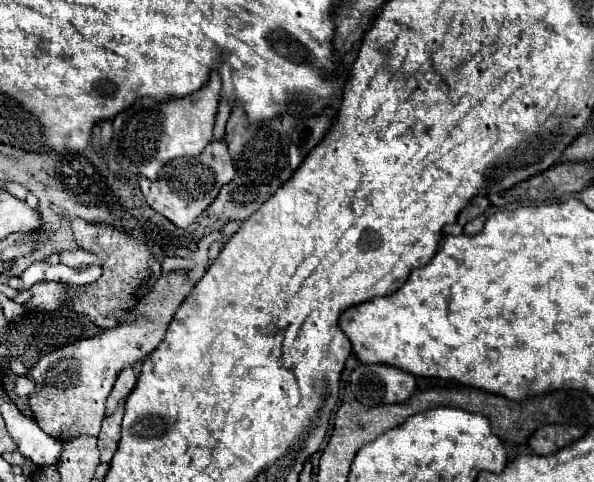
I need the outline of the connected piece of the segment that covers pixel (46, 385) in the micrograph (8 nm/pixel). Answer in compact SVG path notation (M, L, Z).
M187 271L163 273L151 291L137 303L133 323L101 329L95 337L75 341L63 349L57 349L55 353L41 357L39 363L31 369L35 393L29 395L29 405L39 427L49 437L59 441L75 435L97 437L105 417L105 401L117 375L135 361L143 361L163 341L171 317L175 315L181 301L189 295L191 287L193 283L189 281Z

